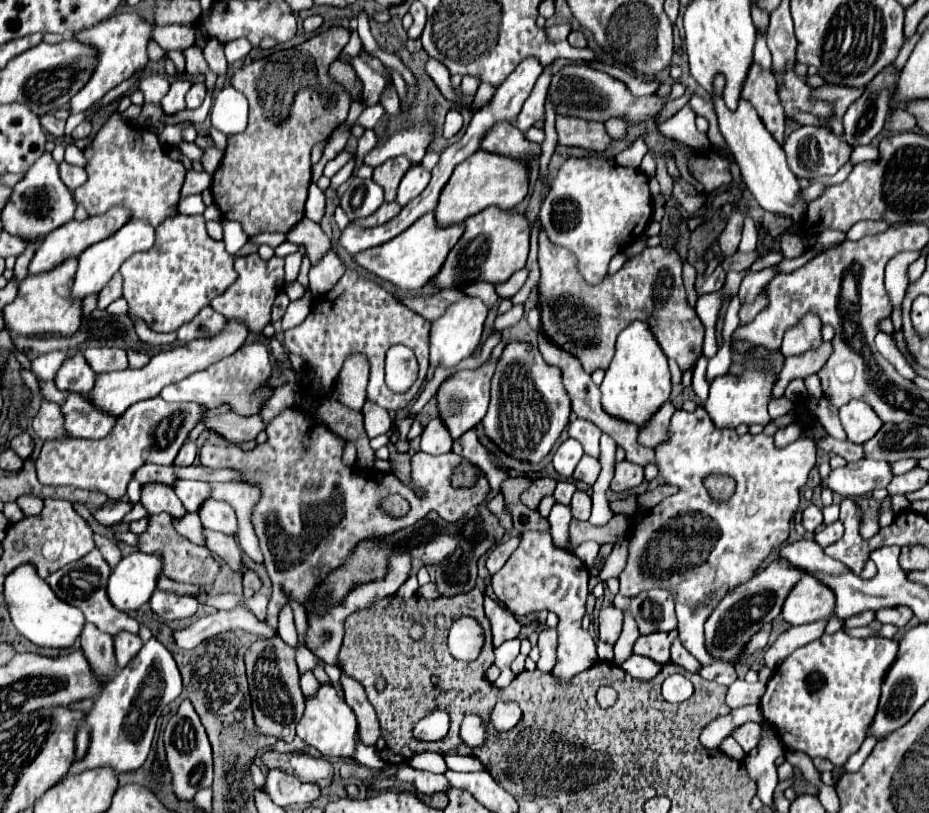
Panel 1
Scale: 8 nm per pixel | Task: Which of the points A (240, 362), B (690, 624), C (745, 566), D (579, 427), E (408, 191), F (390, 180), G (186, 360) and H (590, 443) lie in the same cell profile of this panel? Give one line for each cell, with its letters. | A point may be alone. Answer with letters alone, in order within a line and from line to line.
A
B C
D H
E
F
G

